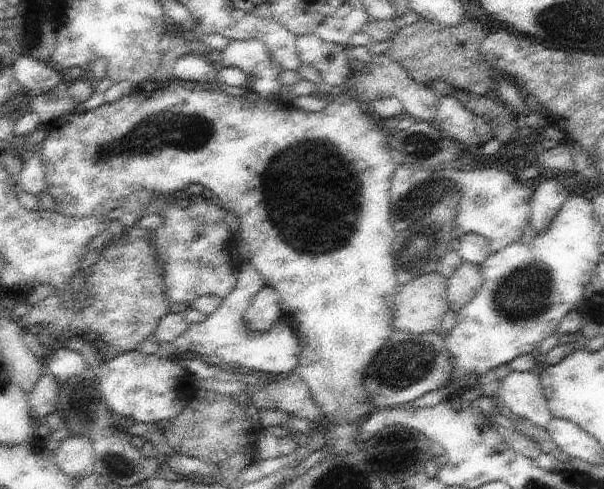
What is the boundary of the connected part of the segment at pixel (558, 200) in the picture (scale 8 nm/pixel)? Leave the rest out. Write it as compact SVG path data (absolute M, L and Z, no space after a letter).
M555 179L543 180L533 189L530 225L536 233L545 232L570 196L567 189Z

